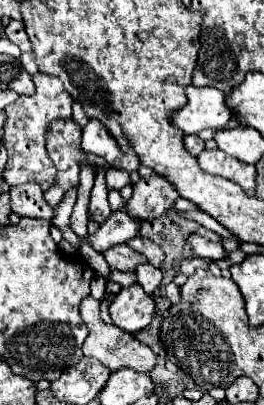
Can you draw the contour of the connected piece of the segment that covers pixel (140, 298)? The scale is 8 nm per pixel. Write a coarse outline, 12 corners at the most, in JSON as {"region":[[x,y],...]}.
{"region":[[139,284],[109,306],[113,324],[129,334],[149,326],[155,302]]}

